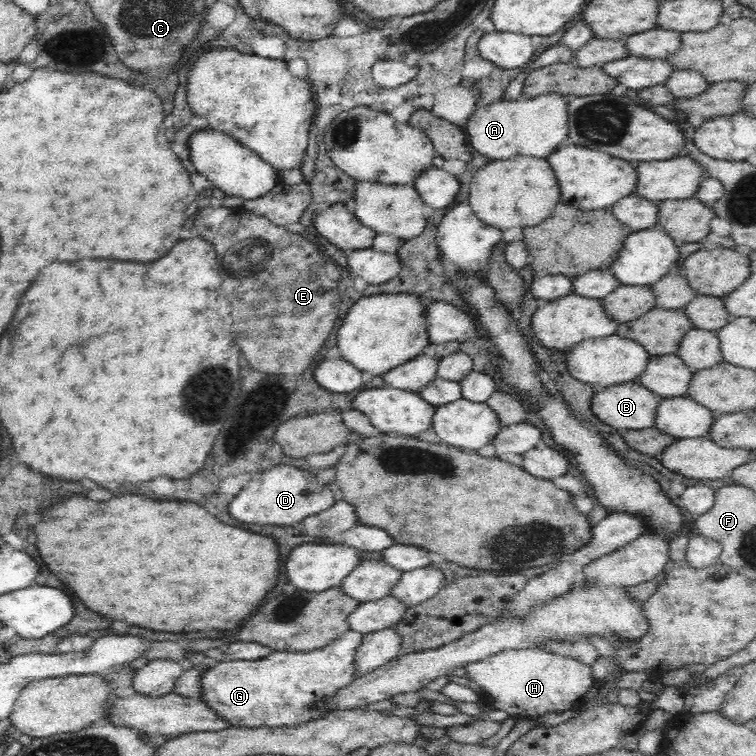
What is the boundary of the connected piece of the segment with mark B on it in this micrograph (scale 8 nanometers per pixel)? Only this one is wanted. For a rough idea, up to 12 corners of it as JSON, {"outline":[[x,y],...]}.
{"outline":[[636,380],[595,391],[597,422],[652,428],[660,398]]}

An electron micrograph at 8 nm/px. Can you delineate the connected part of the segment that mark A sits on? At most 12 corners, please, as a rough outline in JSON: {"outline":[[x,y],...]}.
{"outline":[[544,93],[476,108],[467,140],[489,160],[547,158],[567,104]]}

